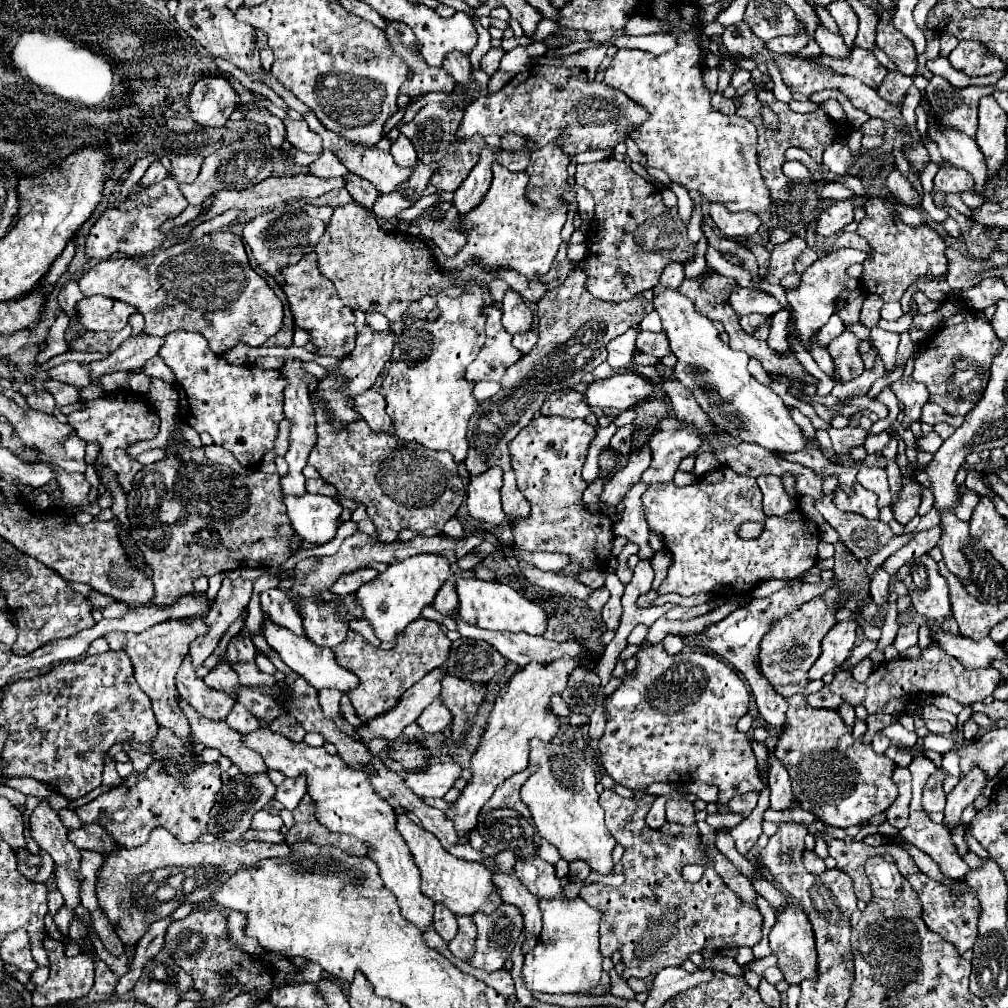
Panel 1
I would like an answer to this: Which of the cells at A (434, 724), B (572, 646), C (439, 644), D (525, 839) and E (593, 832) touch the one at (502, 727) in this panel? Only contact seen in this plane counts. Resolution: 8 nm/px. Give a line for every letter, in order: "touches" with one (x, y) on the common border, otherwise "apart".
A: apart
B: touches (553, 661)
C: apart
D: touches (494, 791)
E: touches (529, 745)

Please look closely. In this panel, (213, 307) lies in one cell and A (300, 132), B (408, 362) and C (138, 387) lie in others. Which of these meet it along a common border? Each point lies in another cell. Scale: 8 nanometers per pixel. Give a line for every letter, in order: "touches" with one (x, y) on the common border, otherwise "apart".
A: apart
B: apart
C: apart

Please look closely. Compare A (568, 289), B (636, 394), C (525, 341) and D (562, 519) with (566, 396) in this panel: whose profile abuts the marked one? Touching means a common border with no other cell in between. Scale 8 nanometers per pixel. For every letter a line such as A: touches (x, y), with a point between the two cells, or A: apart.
A: touches (549, 394)
B: touches (586, 401)
C: apart
D: touches (560, 416)

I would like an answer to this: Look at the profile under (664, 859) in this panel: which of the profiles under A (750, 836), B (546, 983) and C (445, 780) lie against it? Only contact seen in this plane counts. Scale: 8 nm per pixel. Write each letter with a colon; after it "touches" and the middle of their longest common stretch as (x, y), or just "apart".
A: apart
B: touches (599, 922)
C: apart

